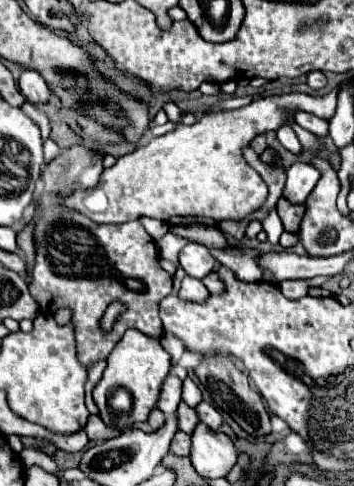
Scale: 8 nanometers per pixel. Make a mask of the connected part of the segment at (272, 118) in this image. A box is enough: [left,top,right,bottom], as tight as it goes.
[60,91,338,225]

